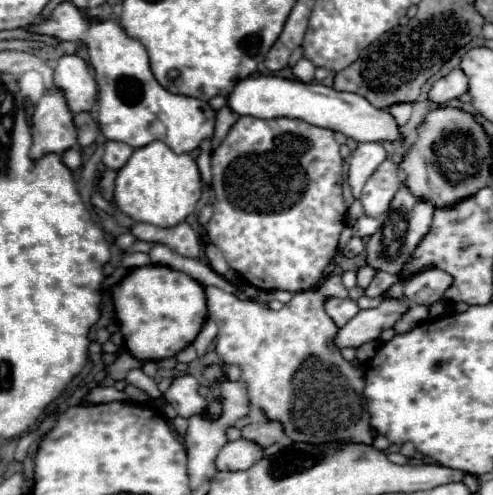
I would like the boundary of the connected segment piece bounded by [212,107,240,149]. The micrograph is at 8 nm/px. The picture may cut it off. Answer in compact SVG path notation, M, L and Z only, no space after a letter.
M222 107L222 109L218 111L216 133L214 133L214 139L212 139L212 149L216 149L216 147L222 143L222 139L224 139L226 133L228 133L228 129L230 129L238 119L240 119L240 115L234 113L230 107Z

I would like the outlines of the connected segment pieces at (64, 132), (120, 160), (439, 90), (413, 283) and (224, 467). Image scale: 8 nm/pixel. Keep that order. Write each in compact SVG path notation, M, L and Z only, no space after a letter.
M58 89L46 93L32 117L32 149L30 157L40 159L46 153L64 153L76 147L76 127L72 121L72 111L68 109L62 93Z
M108 141L106 143L106 151L104 151L104 165L108 167L108 169L114 169L114 171L118 171L118 169L122 169L124 165L126 165L126 161L128 161L128 157L132 155L132 147L130 145L126 145L126 143L120 143L120 141Z
M454 69L446 77L440 77L432 89L430 89L430 99L436 103L446 103L448 99L460 97L462 93L468 91L468 77L464 77L462 69Z
M430 269L412 277L404 285L404 295L416 305L432 305L442 299L446 289L452 285L452 275L442 269Z
M240 437L238 441L228 441L220 449L216 457L216 467L220 471L240 471L240 469L252 467L262 457L264 457L262 445L256 445L254 441Z

